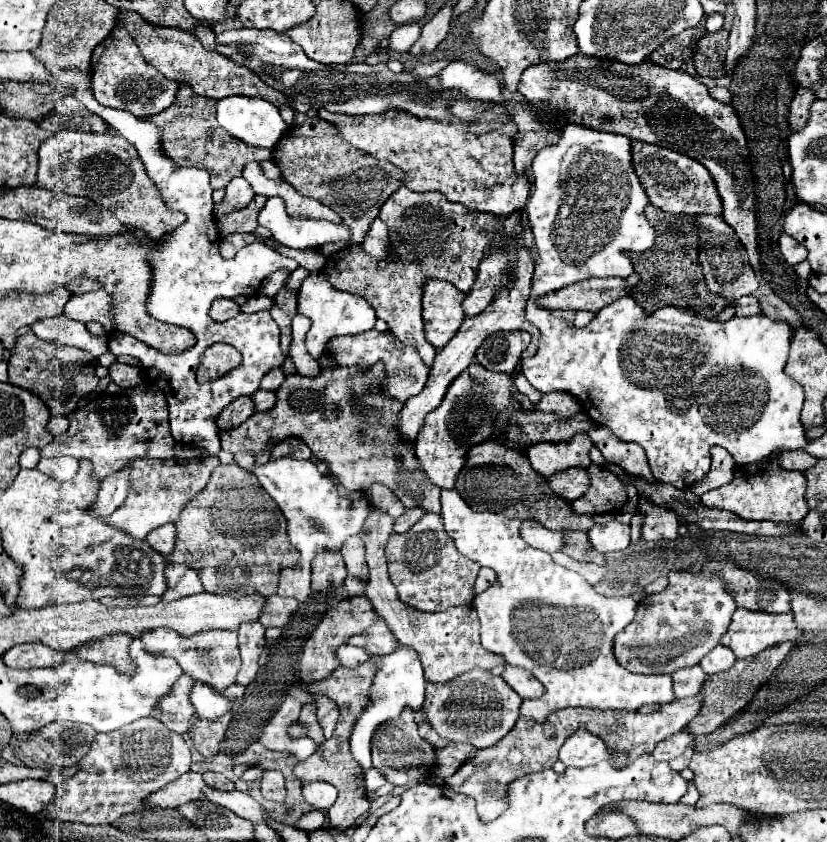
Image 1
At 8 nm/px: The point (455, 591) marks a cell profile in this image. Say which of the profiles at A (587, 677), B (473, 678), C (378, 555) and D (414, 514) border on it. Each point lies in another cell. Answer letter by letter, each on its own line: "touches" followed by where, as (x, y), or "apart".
A: touches (455, 544)
B: apart
C: touches (398, 593)
D: touches (411, 526)

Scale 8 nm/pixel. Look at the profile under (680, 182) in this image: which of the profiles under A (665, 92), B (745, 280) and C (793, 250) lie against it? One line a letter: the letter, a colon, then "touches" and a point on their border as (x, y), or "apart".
A: touches (690, 158)
B: touches (709, 213)
C: apart

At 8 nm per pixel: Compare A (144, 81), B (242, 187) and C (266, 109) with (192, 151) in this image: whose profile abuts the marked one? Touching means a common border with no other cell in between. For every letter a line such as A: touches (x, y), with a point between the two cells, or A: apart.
A: touches (169, 106)
B: touches (230, 180)
C: touches (236, 136)

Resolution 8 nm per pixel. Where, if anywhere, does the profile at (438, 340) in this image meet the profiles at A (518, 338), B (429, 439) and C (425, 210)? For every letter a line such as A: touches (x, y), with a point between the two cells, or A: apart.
A: apart
B: apart
C: touches (422, 305)

